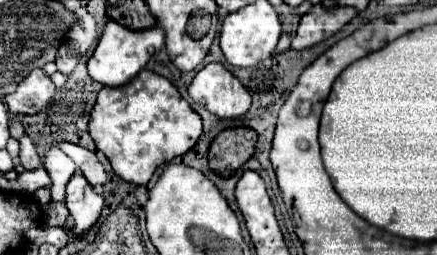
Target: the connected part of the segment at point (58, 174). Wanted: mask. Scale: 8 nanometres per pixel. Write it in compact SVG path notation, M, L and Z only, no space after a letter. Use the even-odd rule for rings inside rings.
M52 147L45 155L44 167L52 180L50 203L64 202L66 185L77 171L77 166L61 149Z

